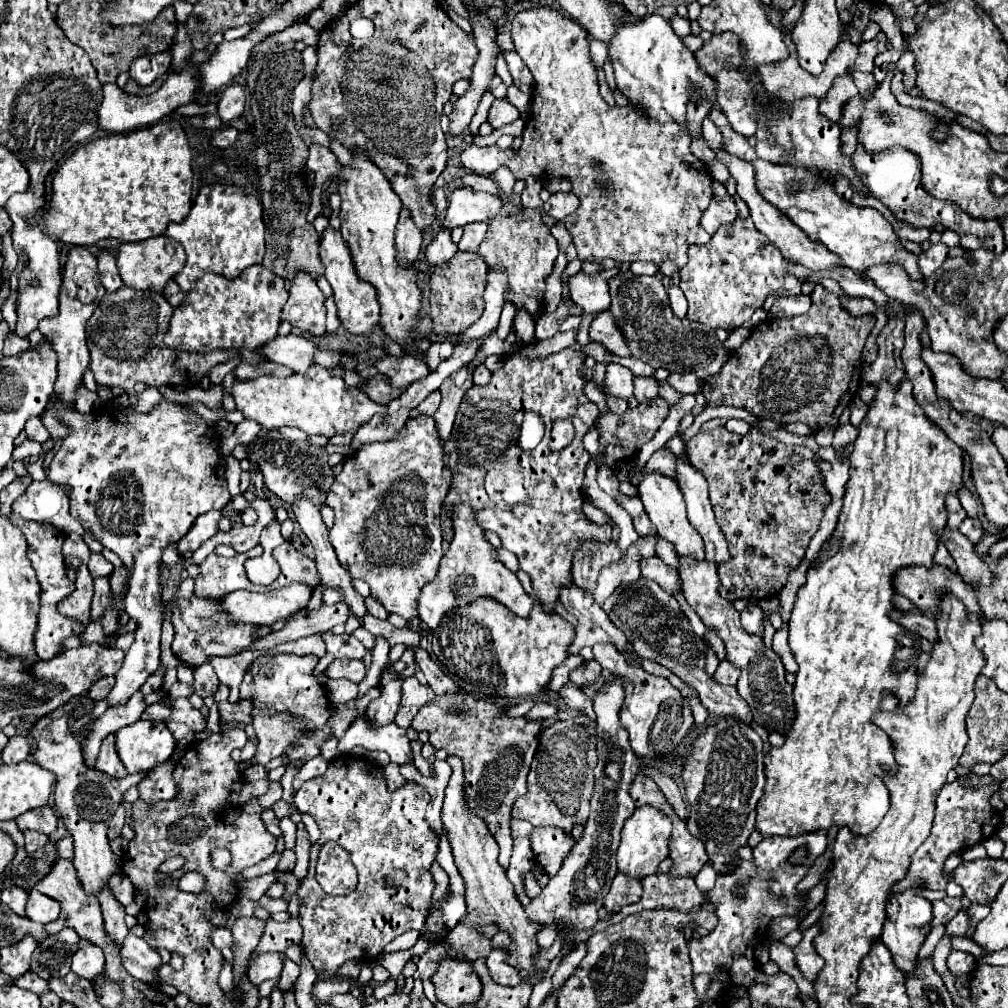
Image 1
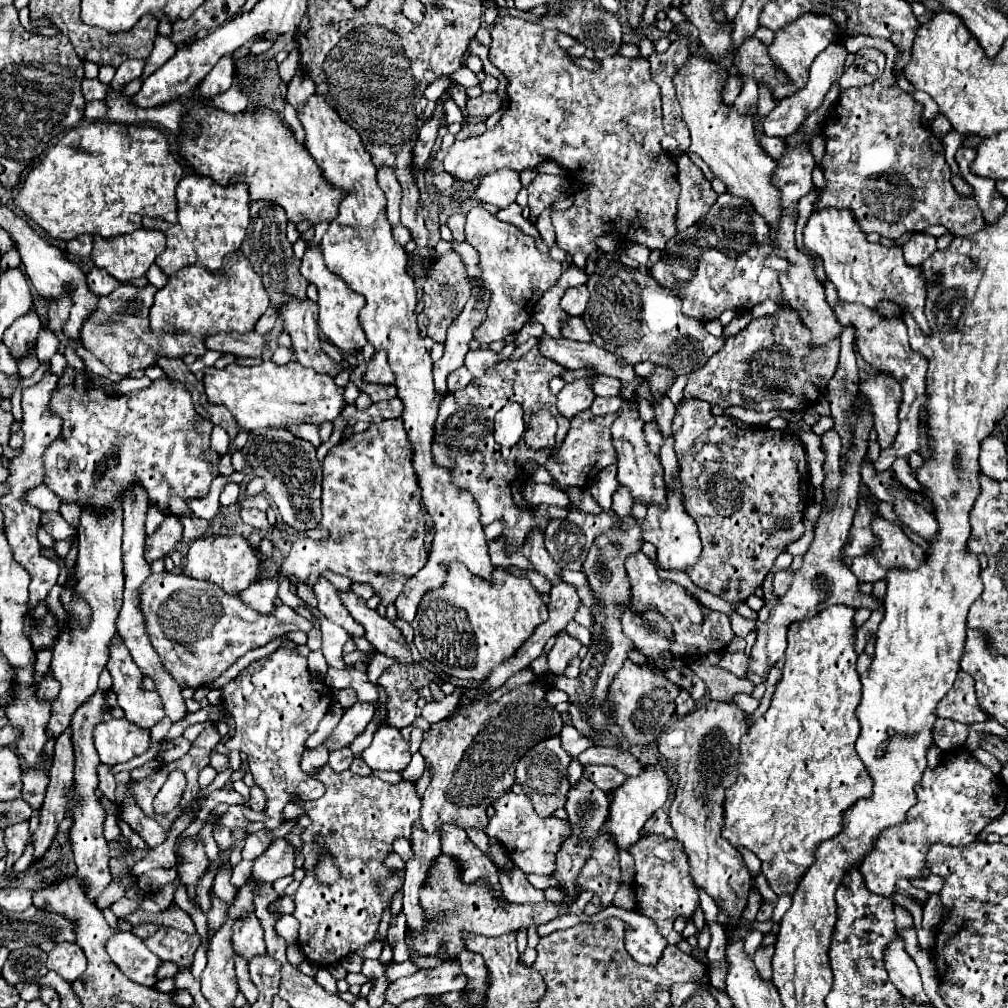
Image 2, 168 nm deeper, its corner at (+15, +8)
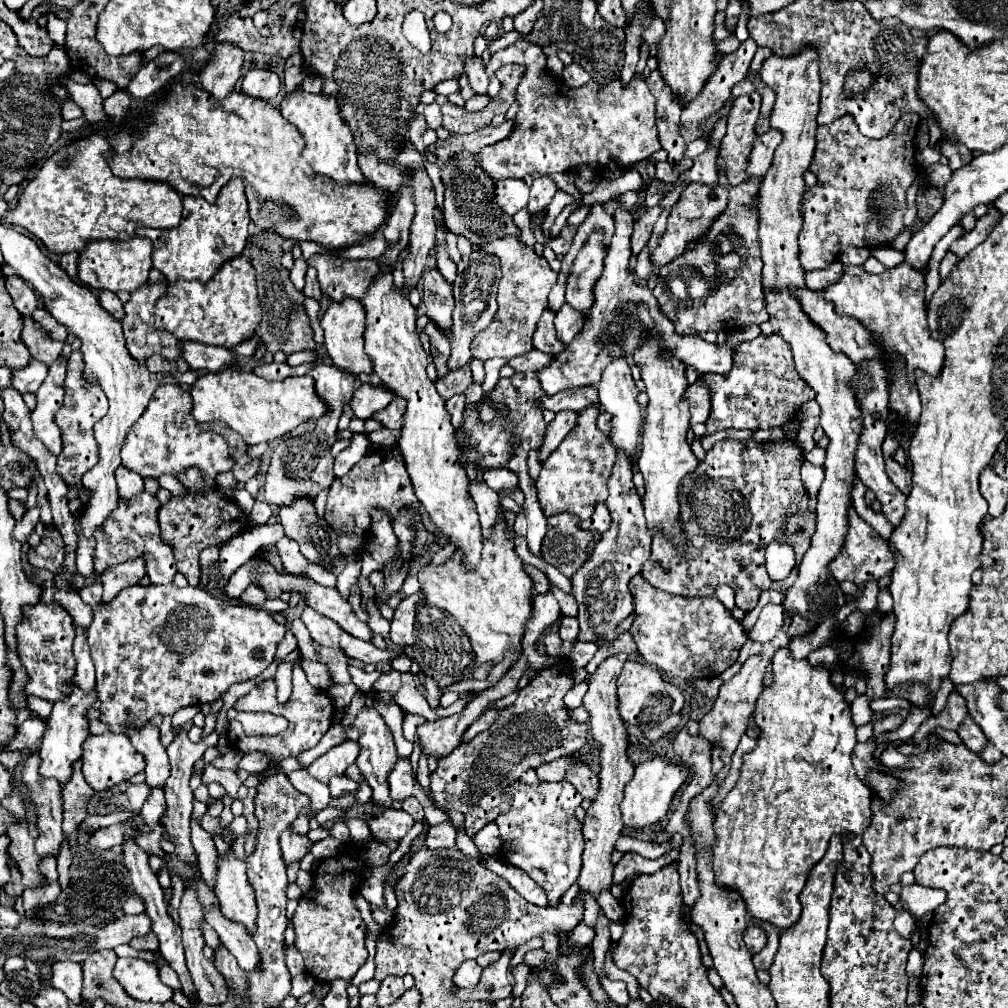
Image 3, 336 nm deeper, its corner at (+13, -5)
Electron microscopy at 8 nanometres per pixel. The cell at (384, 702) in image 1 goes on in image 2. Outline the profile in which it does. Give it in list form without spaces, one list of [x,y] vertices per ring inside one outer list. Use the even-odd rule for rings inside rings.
[[[355,703],[353,707],[345,709],[345,715],[343,719],[339,721],[339,725],[335,727],[335,731],[327,737],[325,741],[325,747],[329,751],[335,751],[339,747],[345,747],[345,745],[351,745],[351,741],[361,735],[367,727],[367,723],[373,719],[375,715],[375,709],[373,709],[373,703]]]

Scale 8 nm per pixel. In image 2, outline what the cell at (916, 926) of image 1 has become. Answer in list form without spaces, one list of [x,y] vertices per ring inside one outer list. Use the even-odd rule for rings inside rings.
[[[899,931],[895,933],[893,941],[885,947],[883,959],[885,959],[885,969],[889,973],[889,979],[901,991],[901,995],[905,995],[915,1003],[929,1003],[929,997],[923,991],[917,965],[911,959],[911,955],[905,951],[905,941]]]

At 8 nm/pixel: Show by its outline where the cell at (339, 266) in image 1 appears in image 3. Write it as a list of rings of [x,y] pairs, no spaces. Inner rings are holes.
[[[345,298],[341,304],[339,302],[329,302],[329,308],[321,320],[321,328],[325,330],[325,348],[329,358],[333,360],[333,366],[339,370],[345,370],[353,376],[359,374],[371,374],[373,364],[369,356],[363,350],[363,334],[365,334],[365,310],[361,302]]]

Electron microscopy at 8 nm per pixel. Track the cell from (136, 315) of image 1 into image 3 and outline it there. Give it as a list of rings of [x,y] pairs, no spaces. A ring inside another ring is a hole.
[[[159,280],[157,284],[145,284],[137,288],[129,302],[125,304],[125,318],[123,318],[123,334],[127,340],[127,350],[129,354],[143,362],[151,350],[147,346],[147,330],[151,326],[151,316],[153,316],[153,306],[155,302],[163,296],[167,288],[167,280]]]

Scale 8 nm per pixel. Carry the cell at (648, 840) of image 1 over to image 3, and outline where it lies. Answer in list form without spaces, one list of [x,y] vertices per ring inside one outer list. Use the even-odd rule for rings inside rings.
[[[655,756],[643,764],[635,766],[633,778],[625,786],[625,798],[621,802],[623,824],[629,830],[645,830],[657,824],[669,810],[673,794],[681,788],[681,784],[689,778],[689,768],[679,762],[671,762],[665,756]]]

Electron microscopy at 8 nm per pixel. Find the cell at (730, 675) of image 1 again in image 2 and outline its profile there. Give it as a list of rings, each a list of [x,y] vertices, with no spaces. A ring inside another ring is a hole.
[[[739,653],[739,655],[723,655],[721,659],[721,667],[743,677],[745,675],[745,669],[747,669],[747,663],[749,663],[749,657],[745,653]]]

